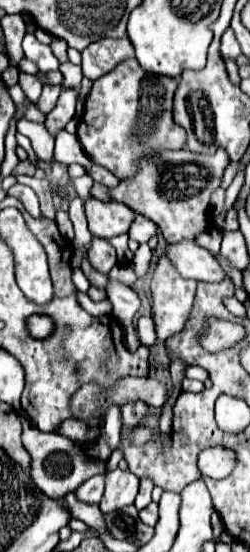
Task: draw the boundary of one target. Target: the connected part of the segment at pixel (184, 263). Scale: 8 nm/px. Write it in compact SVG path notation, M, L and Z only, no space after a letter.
M183 241L175 245L167 245L165 253L177 267L183 277L191 277L195 281L209 281L219 283L225 279L225 271L215 261L215 257L199 247L195 241Z

